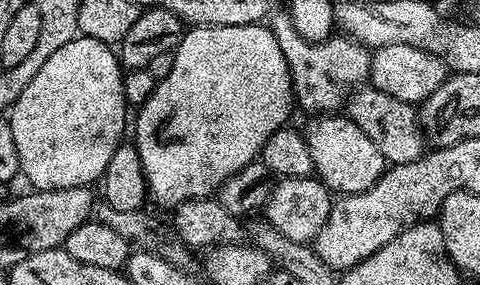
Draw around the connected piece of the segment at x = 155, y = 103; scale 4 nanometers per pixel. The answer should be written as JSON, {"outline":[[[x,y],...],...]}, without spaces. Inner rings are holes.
{"outline":[[[265,23],[191,27],[181,33],[173,54],[172,70],[155,83],[147,100],[136,108],[138,117],[132,120],[132,143],[140,156],[140,166],[144,166],[149,199],[167,210],[194,197],[213,197],[228,177],[261,157],[268,138],[278,128],[287,127],[286,119],[296,108],[288,62],[274,31]]]}

